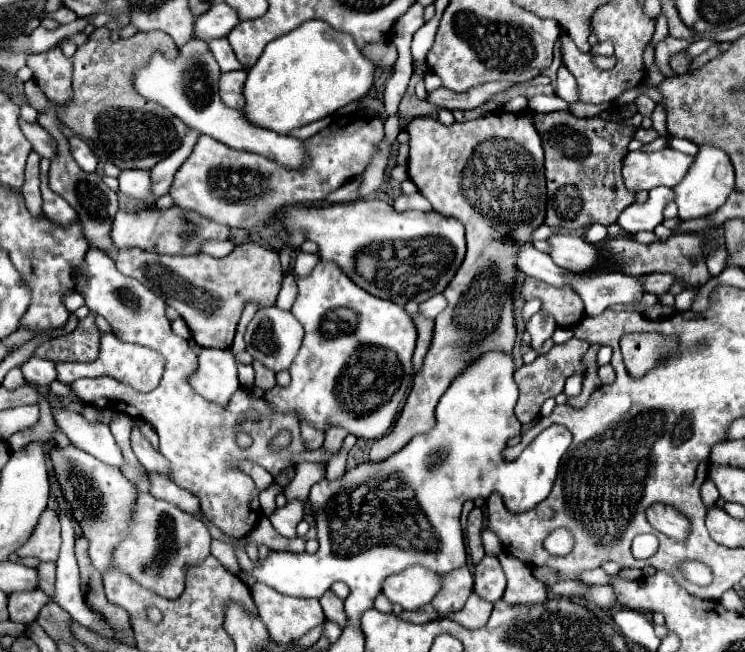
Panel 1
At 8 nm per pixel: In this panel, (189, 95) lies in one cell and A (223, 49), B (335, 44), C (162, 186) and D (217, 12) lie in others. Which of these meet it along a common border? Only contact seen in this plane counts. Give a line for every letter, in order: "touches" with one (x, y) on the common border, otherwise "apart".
A: touches (215, 57)
B: touches (262, 126)
C: touches (195, 129)
D: touches (201, 37)

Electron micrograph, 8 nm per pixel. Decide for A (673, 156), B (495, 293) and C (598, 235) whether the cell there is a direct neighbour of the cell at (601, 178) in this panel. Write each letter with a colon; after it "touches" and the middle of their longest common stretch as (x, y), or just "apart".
A: touches (622, 175)
B: touches (543, 163)
C: touches (593, 224)

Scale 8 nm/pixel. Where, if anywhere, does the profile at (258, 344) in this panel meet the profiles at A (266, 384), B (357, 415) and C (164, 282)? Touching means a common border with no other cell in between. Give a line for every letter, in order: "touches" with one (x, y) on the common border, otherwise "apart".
A: touches (264, 366)
B: touches (302, 340)
C: touches (266, 307)

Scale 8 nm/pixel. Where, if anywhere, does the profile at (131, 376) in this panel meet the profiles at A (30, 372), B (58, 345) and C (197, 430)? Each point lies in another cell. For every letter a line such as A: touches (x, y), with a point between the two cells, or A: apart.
A: touches (55, 370)
B: touches (84, 361)
C: touches (152, 351)

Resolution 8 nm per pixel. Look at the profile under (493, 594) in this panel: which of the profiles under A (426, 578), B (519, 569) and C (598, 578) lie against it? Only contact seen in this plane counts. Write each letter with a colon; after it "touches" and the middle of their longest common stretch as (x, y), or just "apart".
A: apart
B: touches (504, 575)
C: apart

